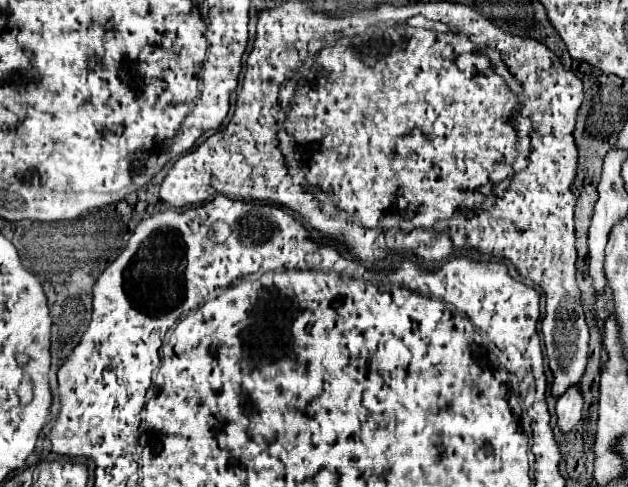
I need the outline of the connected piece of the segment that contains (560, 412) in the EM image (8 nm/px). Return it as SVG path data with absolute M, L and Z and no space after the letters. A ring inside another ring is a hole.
M578 383L572 385L562 397L558 397L556 415L562 431L570 431L576 427L576 423L582 419L582 405L584 405L584 395Z

